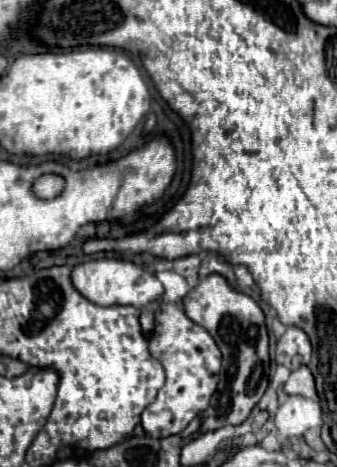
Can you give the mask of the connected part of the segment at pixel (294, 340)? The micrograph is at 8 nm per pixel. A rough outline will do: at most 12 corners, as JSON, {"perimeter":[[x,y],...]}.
{"perimeter":[[290,326],[278,340],[276,362],[290,368],[292,358],[310,362],[310,340]]}

